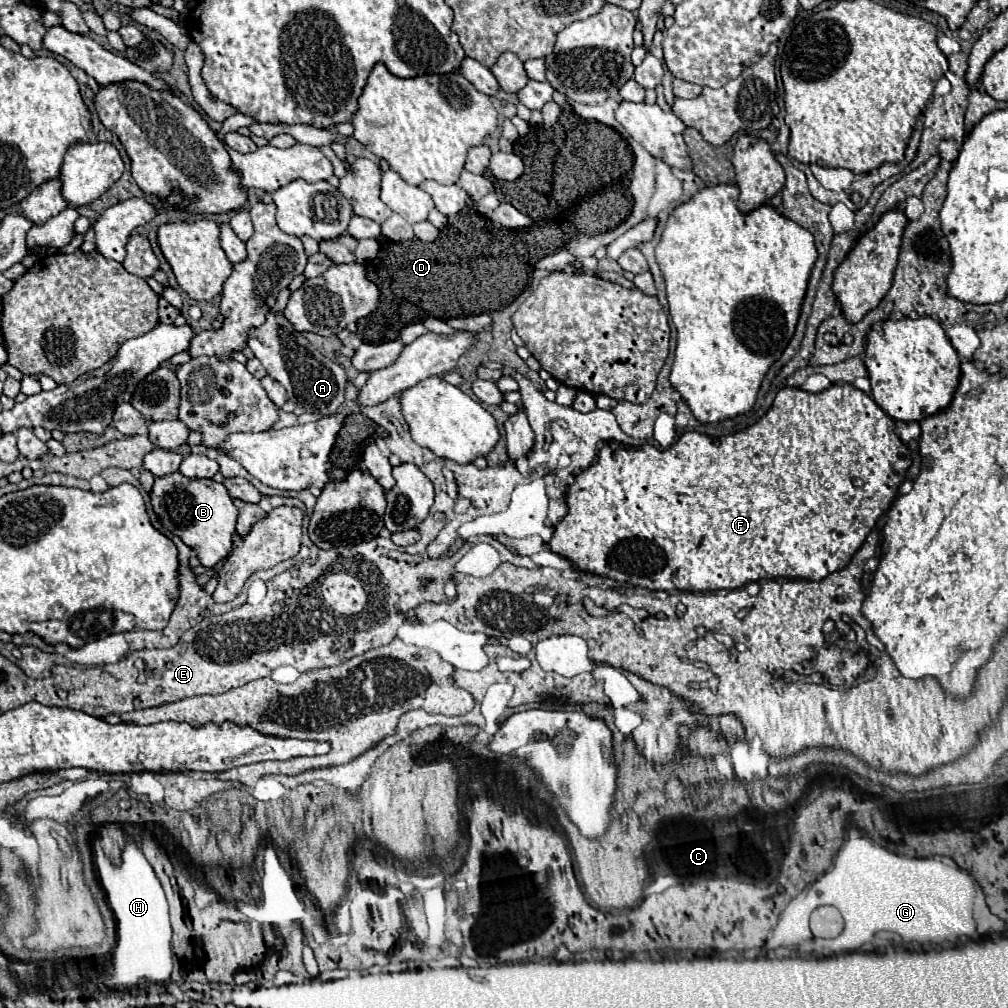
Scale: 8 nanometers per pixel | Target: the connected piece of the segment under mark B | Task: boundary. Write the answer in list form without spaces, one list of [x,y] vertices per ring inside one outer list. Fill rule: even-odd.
[[[180,472],[172,476],[162,476],[154,482],[152,488],[152,510],[158,516],[158,522],[178,536],[186,546],[194,548],[198,560],[204,568],[214,568],[220,560],[224,560],[232,550],[232,534],[236,532],[238,508],[232,504],[228,490],[214,480],[184,480]],[[176,490],[184,490],[188,494],[172,494]]]

